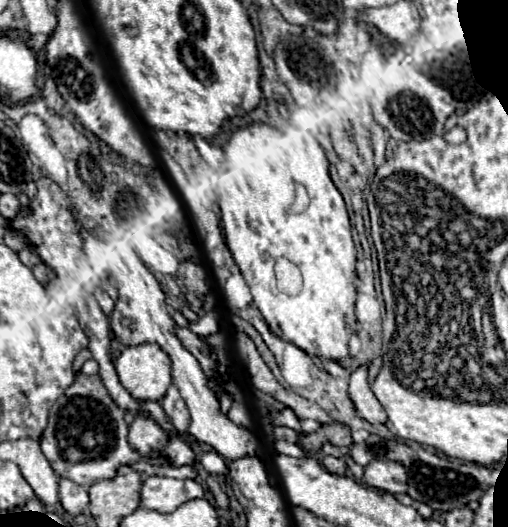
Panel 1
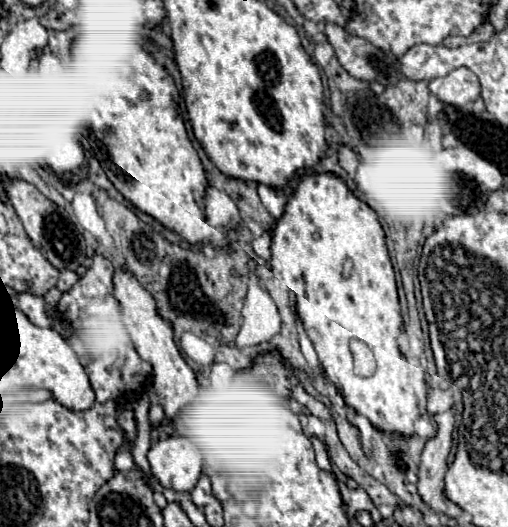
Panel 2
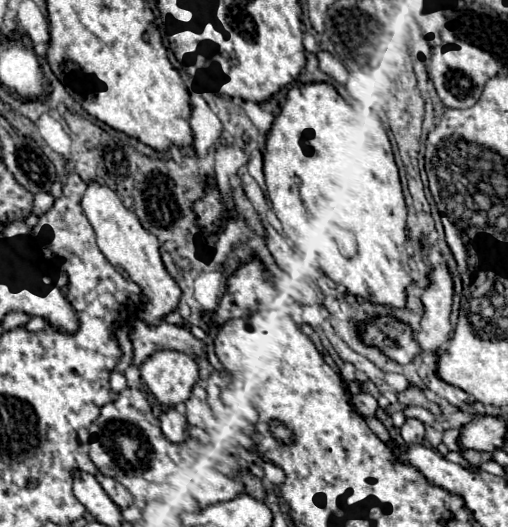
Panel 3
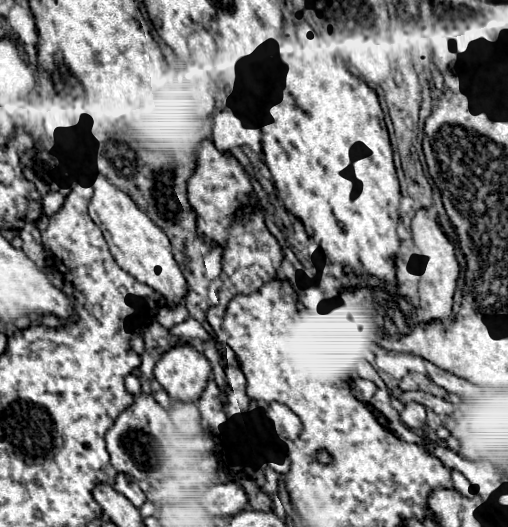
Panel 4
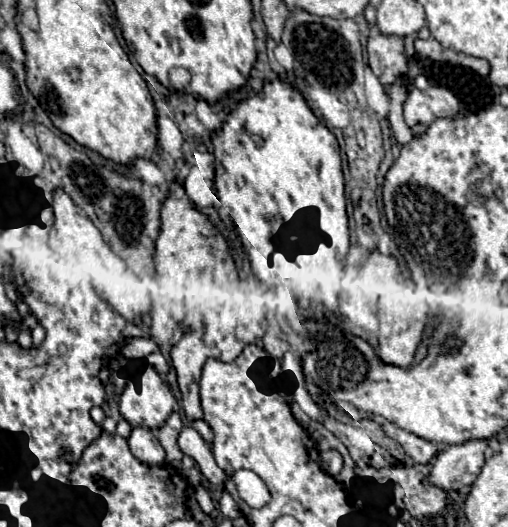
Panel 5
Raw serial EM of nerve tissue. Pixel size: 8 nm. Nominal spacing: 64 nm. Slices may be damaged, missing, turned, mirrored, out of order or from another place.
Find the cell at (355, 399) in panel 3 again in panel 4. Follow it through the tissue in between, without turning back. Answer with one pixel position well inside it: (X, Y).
(364, 390)

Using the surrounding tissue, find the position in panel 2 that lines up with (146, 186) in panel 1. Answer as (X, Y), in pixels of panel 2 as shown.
(201, 271)

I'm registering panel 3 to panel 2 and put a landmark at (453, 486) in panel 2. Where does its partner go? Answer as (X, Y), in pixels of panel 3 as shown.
(453, 364)

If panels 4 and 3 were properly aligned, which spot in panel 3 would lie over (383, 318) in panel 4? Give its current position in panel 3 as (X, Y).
(384, 331)

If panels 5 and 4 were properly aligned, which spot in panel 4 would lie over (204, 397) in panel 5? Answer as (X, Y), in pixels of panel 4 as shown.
(231, 331)

